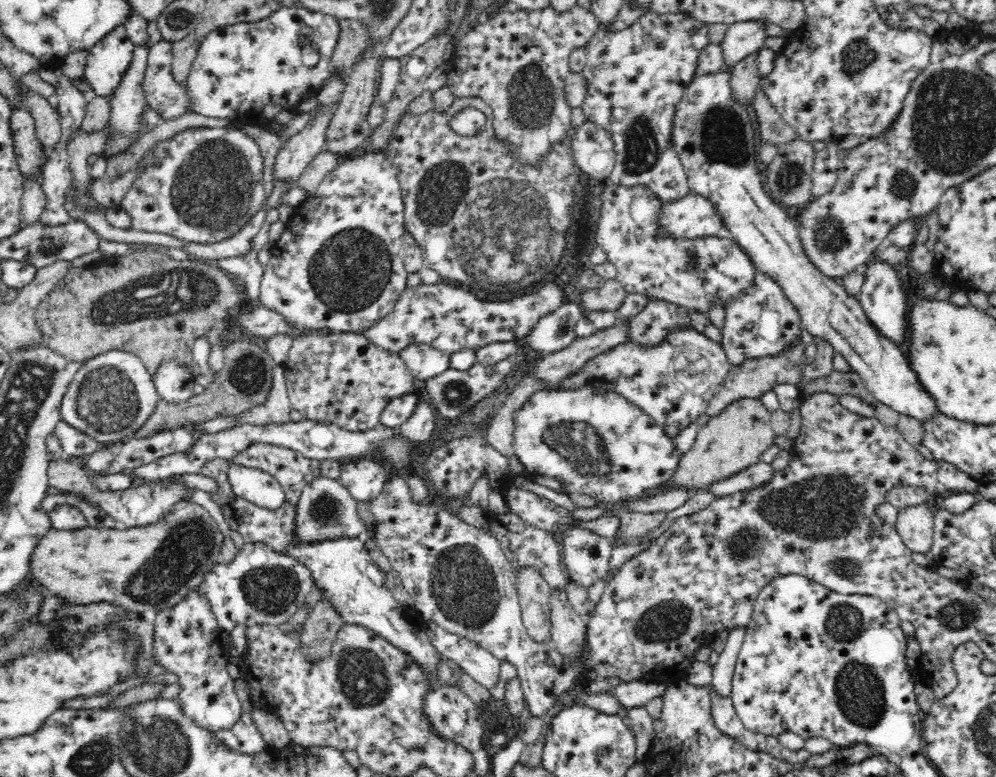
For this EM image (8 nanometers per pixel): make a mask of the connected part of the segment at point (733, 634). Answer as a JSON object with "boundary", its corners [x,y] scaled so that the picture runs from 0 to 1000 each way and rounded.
{"boundary":[[[737,808],[732,813],[729,830],[716,857],[716,874],[713,883],[723,896],[734,893],[734,875],[738,855],[748,822],[748,808]]]}

